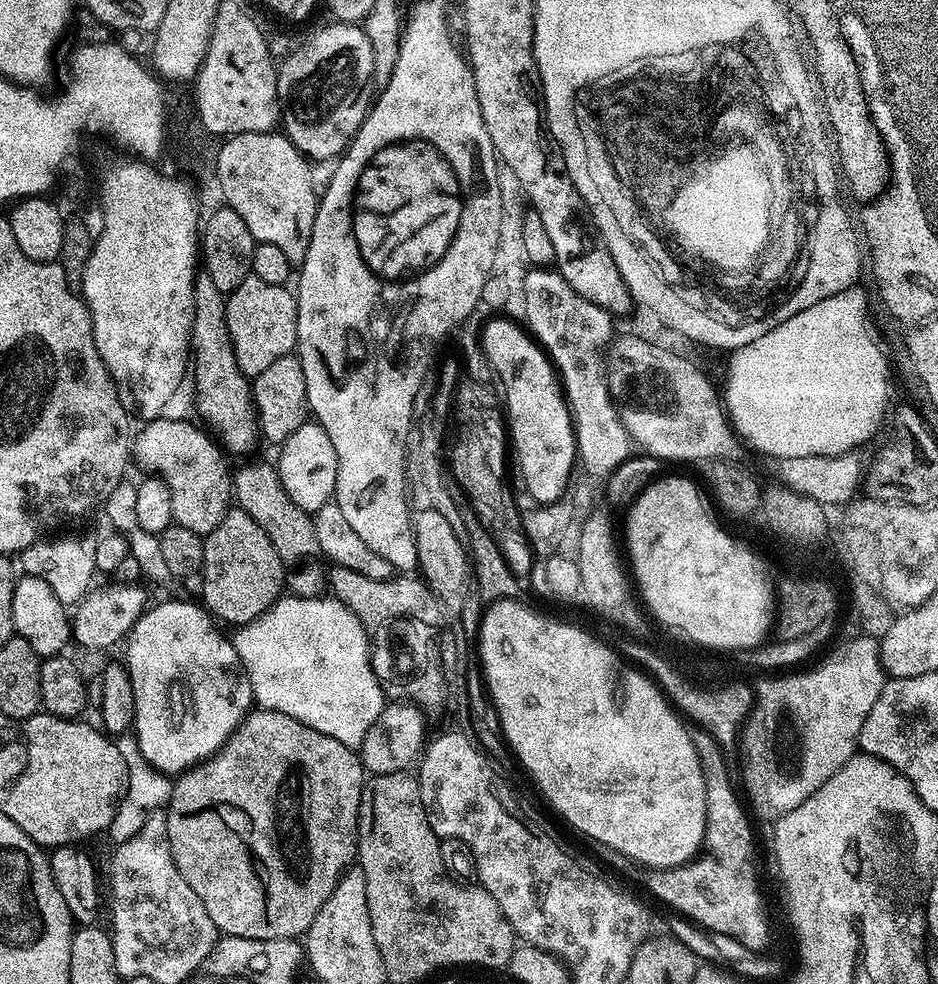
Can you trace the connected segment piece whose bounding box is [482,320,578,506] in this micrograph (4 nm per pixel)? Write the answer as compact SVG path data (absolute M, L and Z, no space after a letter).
M492 320L483 325L483 359L496 371L500 384L504 387L504 400L508 403L506 428L510 433L510 448L516 451L516 464L524 479L524 488L537 501L537 505L549 505L563 493L570 478L572 464L578 457L576 450L576 429L572 426L572 414L562 391L561 381L551 360L539 343L519 323L512 320Z

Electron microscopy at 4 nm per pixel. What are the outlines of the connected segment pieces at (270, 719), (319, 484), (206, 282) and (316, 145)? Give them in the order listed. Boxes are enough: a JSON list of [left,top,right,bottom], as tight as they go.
[[166,707,366,940],[275,422,338,514],[191,269,258,452],[277,23,374,161]]

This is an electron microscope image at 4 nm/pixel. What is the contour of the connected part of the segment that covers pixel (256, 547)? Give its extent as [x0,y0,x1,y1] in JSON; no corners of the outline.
[200,507,286,626]

